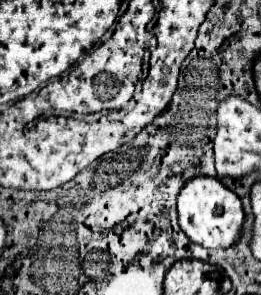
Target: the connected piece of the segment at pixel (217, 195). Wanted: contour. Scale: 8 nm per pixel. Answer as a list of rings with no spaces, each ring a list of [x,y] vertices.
[[[196,177],[188,181],[178,195],[178,221],[188,239],[202,245],[204,249],[228,249],[236,243],[236,239],[240,239],[244,209],[238,195],[226,189],[218,179]]]

